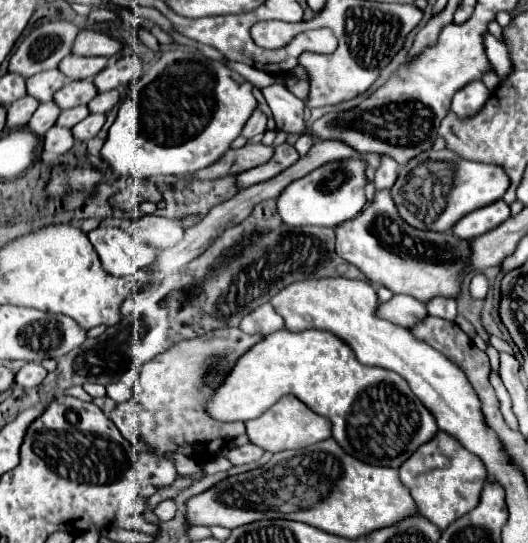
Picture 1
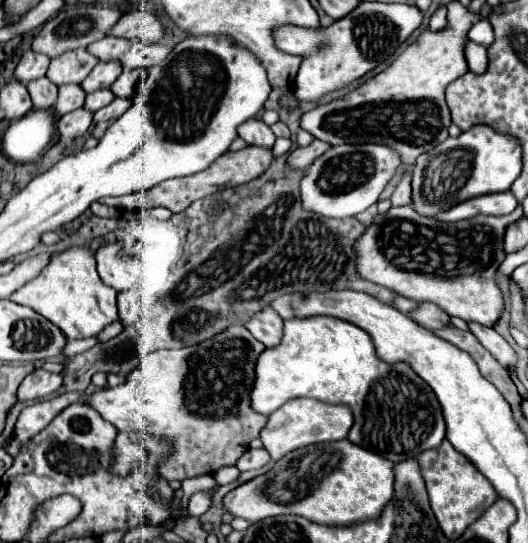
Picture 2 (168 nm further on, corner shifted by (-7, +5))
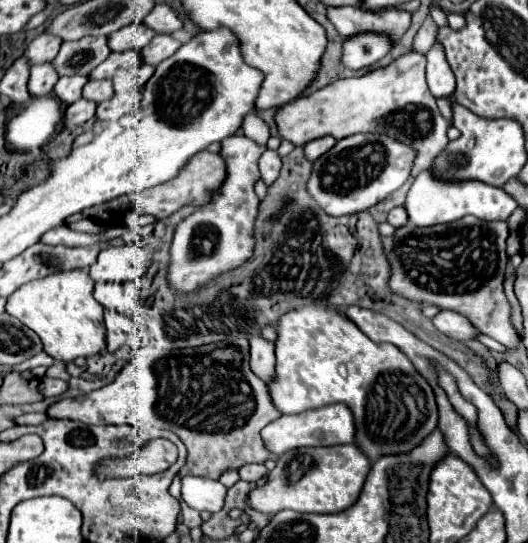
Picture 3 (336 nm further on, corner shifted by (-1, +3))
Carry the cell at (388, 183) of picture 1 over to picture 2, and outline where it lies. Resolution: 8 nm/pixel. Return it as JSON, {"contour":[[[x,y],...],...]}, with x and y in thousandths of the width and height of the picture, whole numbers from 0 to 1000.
{"contour":[[[767,319],[759,333],[752,337],[744,359],[741,359],[744,378],[775,378],[778,374],[778,319]]]}

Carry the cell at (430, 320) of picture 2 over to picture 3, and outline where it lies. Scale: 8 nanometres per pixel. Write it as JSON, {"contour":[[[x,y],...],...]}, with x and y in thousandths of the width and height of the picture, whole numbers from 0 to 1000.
{"contour":[[[835,573],[828,584],[820,584],[820,599],[843,613],[854,624],[866,628],[896,628],[911,617],[911,610],[903,602],[896,602],[877,580],[862,576],[862,573]]]}

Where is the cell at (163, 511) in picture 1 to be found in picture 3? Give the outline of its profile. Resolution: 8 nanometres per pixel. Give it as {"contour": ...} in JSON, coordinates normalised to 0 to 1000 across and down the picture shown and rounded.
{"contour":[[[354,875],[347,882],[347,923],[373,941],[415,941],[426,926],[430,897],[407,882]]]}

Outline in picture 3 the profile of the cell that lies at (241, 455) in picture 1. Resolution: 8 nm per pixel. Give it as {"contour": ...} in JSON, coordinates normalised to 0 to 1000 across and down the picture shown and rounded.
{"contour":[[[464,856],[460,864],[453,864],[453,871],[456,871],[460,886],[487,890],[494,878],[506,875],[506,864],[502,864],[502,856]]]}

